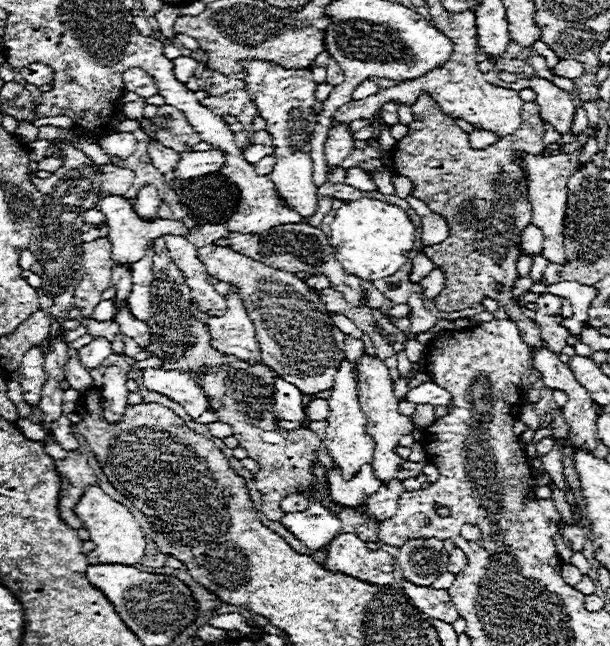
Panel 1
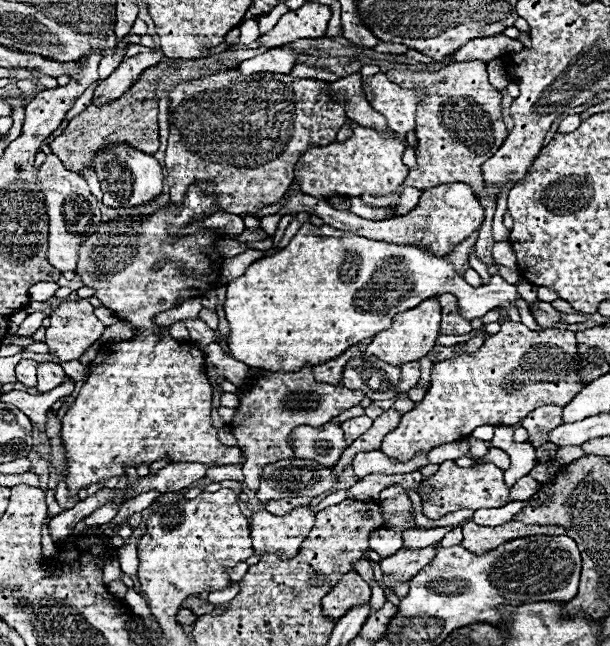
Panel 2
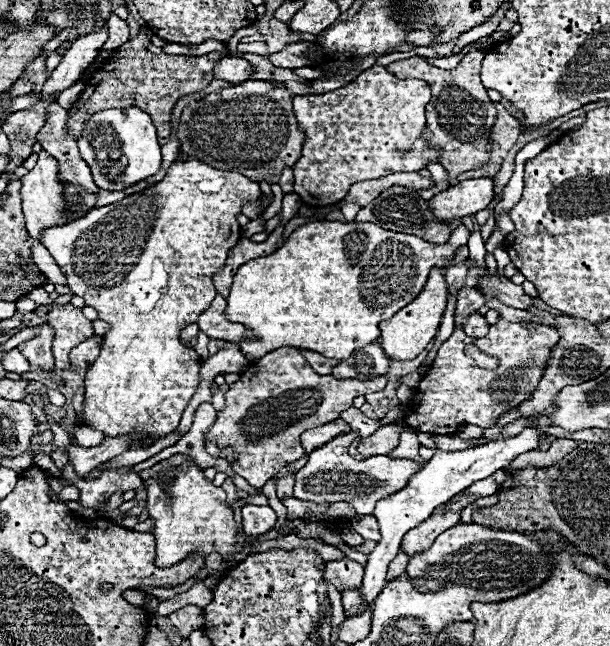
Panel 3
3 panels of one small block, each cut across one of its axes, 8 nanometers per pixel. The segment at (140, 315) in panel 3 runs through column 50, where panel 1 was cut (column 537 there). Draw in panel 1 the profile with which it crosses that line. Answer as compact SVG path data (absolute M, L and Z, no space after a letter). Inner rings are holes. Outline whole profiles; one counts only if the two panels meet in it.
M528 226L522 234L522 250L530 256L542 254L542 244L544 244L544 234L536 226Z

